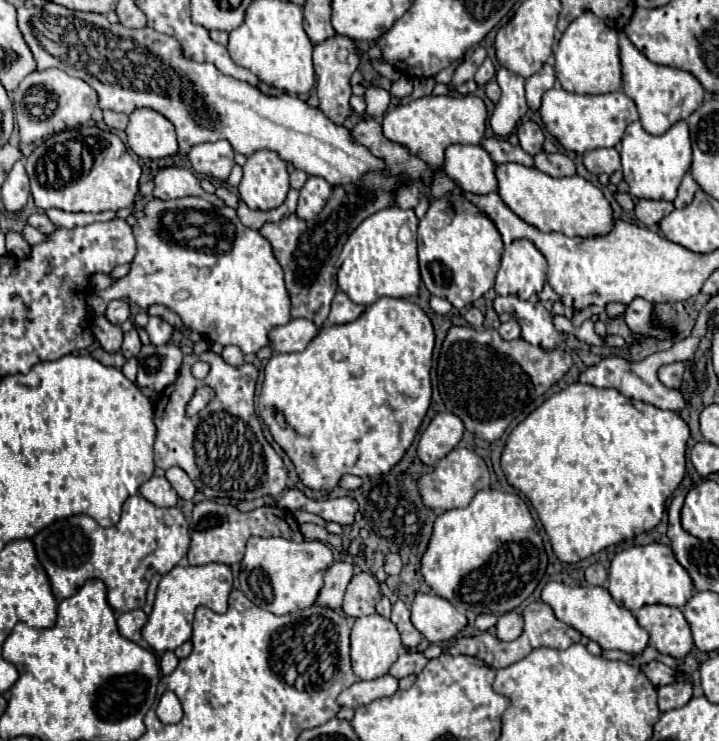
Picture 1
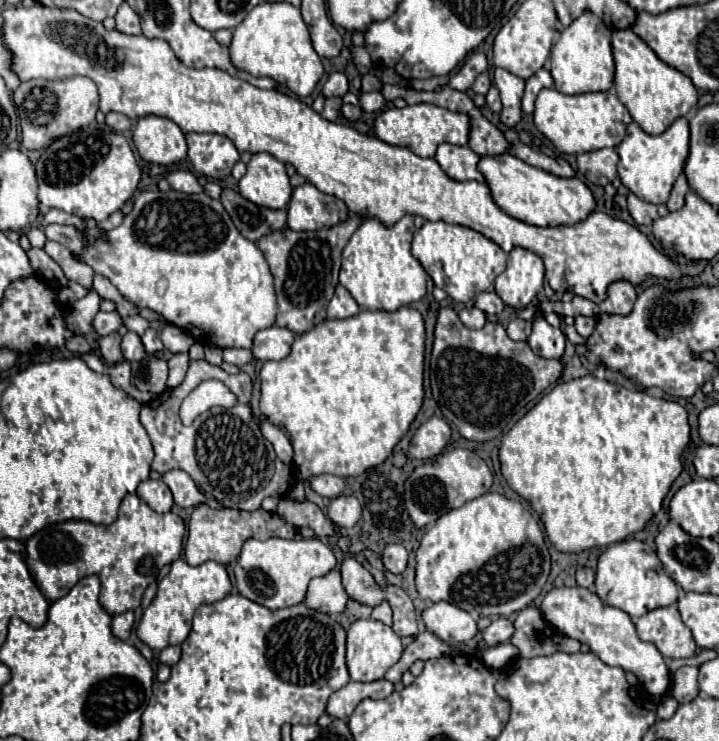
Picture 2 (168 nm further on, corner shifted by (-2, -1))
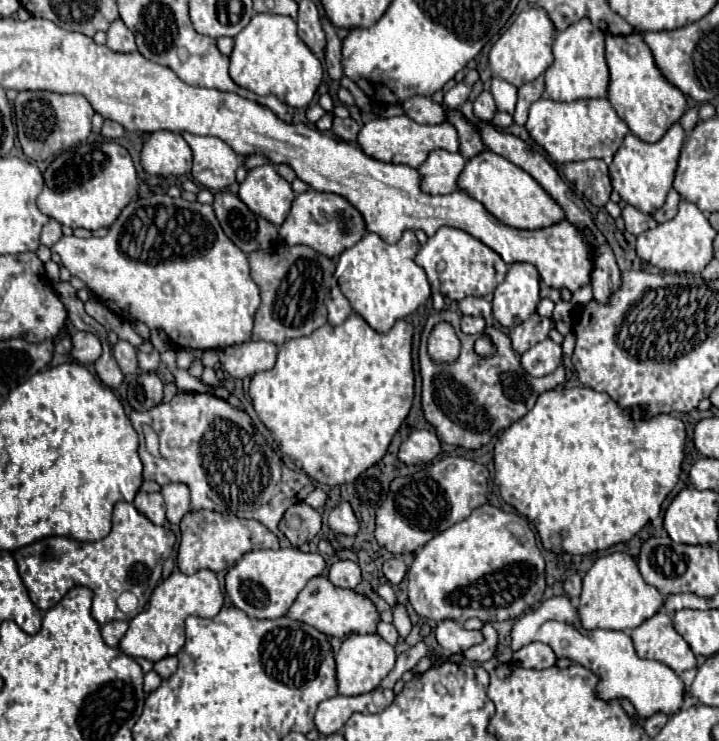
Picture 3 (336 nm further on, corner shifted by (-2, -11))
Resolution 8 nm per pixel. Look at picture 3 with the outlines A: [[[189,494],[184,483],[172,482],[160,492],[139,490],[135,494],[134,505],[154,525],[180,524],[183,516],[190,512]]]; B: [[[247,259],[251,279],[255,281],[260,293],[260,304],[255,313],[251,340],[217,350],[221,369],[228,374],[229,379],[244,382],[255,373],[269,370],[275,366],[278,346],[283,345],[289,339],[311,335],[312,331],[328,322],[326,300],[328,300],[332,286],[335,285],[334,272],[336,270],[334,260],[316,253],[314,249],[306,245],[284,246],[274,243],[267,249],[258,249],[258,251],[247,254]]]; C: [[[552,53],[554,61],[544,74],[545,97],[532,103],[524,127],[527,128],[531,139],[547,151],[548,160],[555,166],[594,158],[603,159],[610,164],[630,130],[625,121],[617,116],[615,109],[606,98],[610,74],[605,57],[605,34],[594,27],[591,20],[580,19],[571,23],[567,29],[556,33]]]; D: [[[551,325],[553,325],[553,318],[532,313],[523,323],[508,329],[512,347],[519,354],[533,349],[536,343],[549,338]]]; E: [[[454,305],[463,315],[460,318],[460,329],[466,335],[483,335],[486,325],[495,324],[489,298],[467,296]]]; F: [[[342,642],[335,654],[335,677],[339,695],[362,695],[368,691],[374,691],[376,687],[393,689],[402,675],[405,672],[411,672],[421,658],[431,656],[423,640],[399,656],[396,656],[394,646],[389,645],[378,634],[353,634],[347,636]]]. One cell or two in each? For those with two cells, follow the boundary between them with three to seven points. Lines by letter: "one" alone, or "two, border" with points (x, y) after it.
A: two, border (160, 492), (164, 501), (165, 520), (167, 522)
B: two, border (250, 340), (265, 340), (278, 345)
C: two, border (545, 97), (557, 101), (592, 97), (605, 98)
D: one
E: two, border (463, 316), (478, 315), (487, 324)
F: two, border (396, 656), (394, 665), (380, 681), (380, 686)

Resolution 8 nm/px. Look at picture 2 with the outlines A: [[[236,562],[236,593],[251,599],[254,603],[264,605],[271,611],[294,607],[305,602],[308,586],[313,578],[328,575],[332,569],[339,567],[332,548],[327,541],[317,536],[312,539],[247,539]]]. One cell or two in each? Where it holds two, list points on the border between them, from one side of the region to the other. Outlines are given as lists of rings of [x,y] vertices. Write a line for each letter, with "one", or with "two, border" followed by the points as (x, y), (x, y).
A: one

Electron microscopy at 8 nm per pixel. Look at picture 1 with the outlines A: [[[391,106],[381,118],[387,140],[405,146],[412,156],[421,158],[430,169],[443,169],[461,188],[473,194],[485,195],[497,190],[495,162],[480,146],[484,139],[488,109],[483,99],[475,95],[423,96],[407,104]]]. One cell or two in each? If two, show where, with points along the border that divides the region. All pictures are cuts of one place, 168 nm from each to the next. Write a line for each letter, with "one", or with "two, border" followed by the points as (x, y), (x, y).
A: two, border (478, 144), (453, 143), (449, 145), (444, 150), (442, 168)

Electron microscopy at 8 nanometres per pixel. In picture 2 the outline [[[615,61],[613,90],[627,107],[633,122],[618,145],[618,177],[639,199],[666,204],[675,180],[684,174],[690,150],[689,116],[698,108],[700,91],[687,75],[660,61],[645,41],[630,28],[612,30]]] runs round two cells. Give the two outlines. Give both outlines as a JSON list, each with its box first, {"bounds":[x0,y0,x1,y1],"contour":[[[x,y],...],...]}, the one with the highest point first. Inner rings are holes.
[{"bounds":[611,28,700,136],"contour":[[[630,28],[612,30],[611,45],[615,61],[613,90],[627,107],[634,123],[645,133],[657,136],[679,117],[689,118],[698,108],[700,91],[687,75],[660,61],[645,41]]]},{"bounds":[618,117,690,204],"contour":[[[679,117],[669,128],[657,136],[645,133],[637,123],[627,126],[626,137],[618,145],[618,177],[625,187],[639,199],[654,203],[666,204],[675,180],[684,174],[685,163],[690,150],[689,118]]]}]

